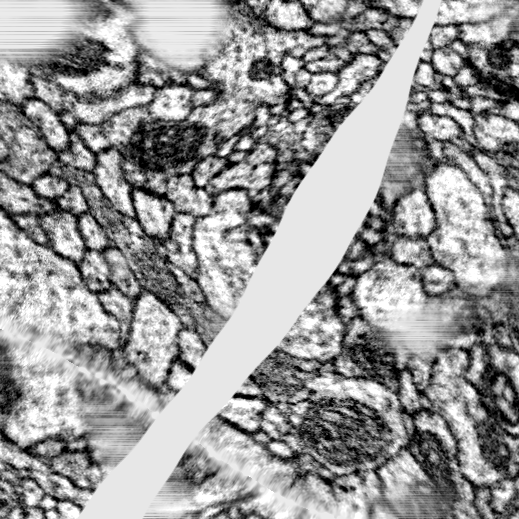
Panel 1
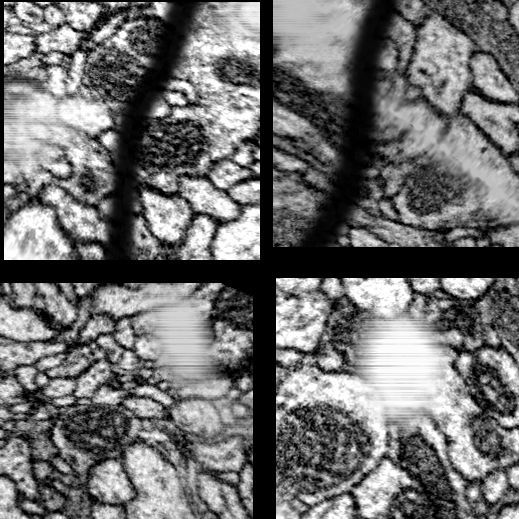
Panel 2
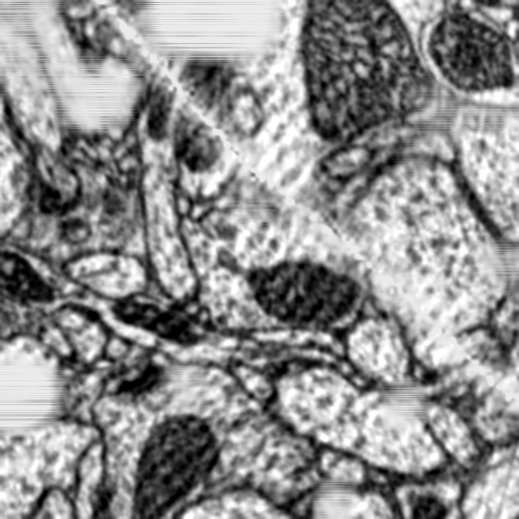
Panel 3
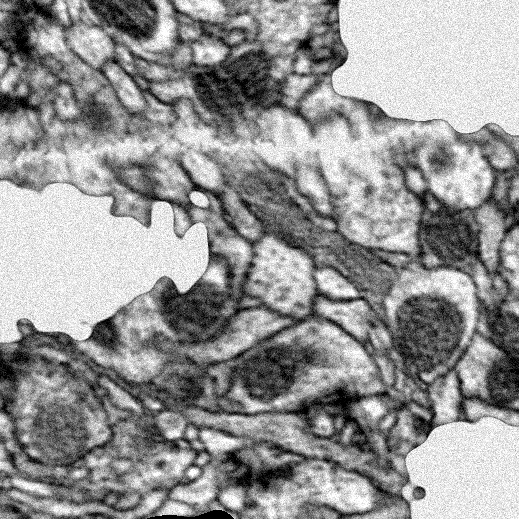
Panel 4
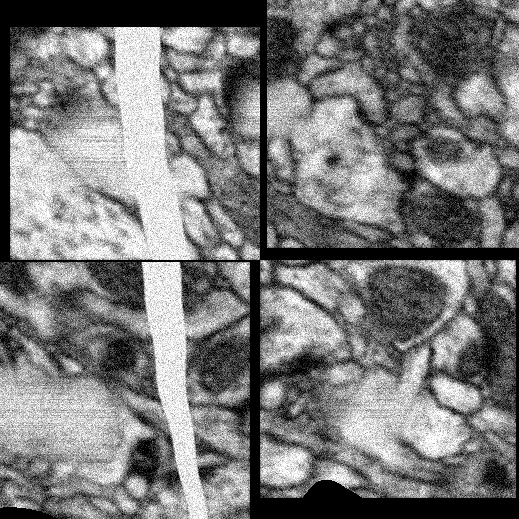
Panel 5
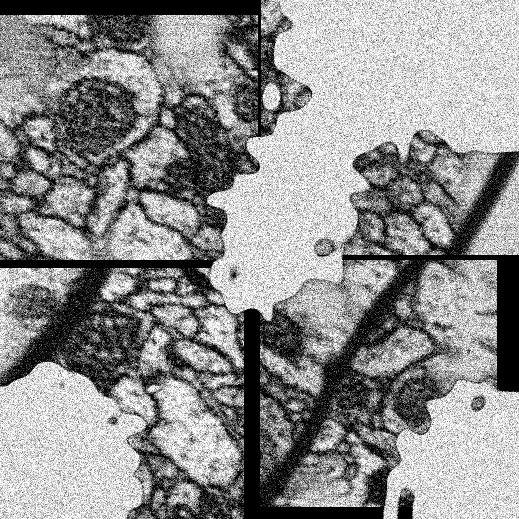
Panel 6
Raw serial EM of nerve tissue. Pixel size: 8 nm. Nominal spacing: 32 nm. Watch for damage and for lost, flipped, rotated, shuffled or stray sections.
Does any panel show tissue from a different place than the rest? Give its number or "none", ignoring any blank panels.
3

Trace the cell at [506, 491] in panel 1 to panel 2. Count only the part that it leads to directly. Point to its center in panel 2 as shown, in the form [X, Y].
[493, 487]

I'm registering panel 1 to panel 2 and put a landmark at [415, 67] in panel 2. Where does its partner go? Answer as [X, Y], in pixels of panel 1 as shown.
[132, 346]

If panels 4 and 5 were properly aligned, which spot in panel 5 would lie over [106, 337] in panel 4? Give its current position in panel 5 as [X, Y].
[19, 286]

